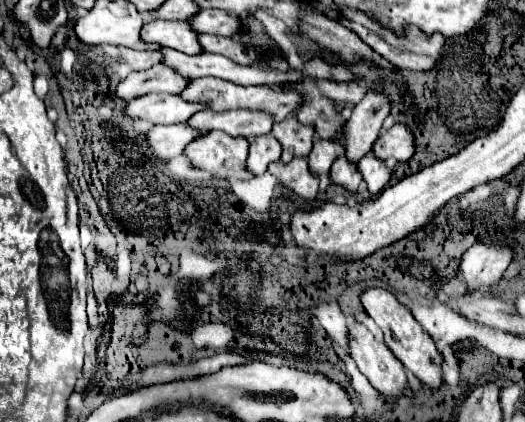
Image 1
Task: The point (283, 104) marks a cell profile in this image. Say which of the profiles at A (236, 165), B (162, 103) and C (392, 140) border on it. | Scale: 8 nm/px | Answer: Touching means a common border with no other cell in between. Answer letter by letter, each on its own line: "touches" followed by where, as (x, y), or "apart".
A: apart
B: touches (192, 101)
C: apart

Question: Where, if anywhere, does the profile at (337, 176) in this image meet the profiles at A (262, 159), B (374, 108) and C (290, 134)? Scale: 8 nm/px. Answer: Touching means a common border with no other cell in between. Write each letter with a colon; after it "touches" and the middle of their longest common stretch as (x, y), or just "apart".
A: apart
B: touches (349, 159)
C: apart

